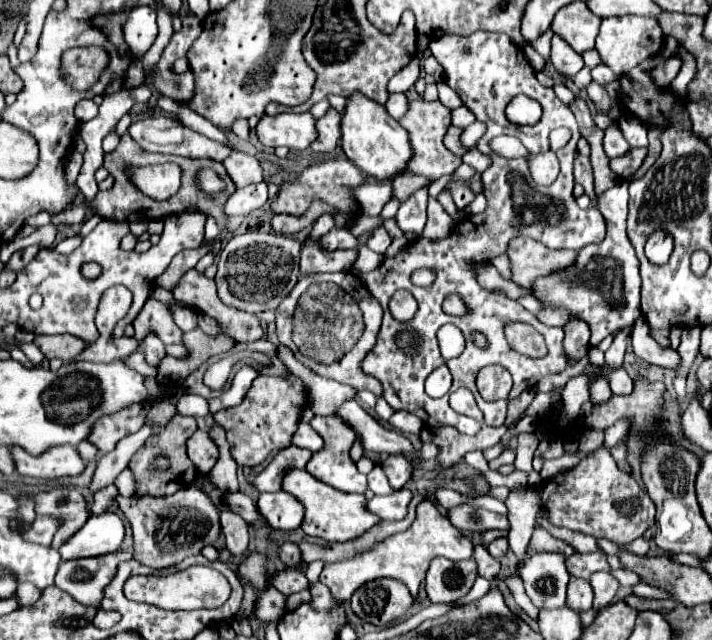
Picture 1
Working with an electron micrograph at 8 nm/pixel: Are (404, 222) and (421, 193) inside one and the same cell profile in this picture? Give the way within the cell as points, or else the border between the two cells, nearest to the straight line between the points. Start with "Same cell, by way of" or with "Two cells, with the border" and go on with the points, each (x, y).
Same cell, by way of (419, 219)

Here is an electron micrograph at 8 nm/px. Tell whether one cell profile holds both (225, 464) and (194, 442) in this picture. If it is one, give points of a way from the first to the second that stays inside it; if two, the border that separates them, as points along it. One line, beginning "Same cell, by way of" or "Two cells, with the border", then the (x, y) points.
Two cells, with the border (207, 475), (208, 472), (210, 472), (210, 470), (214, 468), (219, 458), (218, 445), (214, 442), (214, 439), (210, 436), (209, 432)

